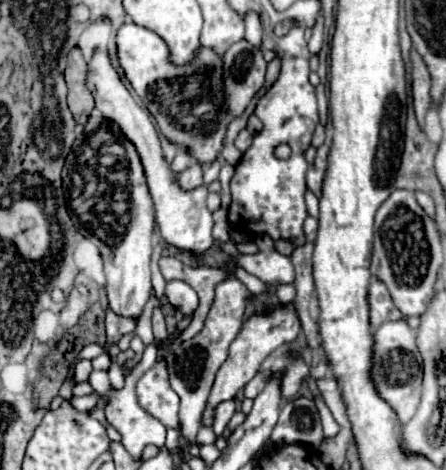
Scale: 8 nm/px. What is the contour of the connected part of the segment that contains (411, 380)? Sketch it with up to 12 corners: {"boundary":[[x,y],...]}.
{"boundary":[[404,319],[374,331],[374,383],[410,421],[420,405],[422,357]]}

